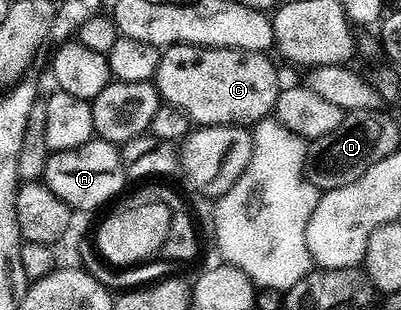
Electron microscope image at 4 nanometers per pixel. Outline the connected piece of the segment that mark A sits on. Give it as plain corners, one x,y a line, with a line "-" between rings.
93,138
74,150
62,150
49,155
42,183
69,208
80,212
92,212
112,200
126,185
120,148
99,138

